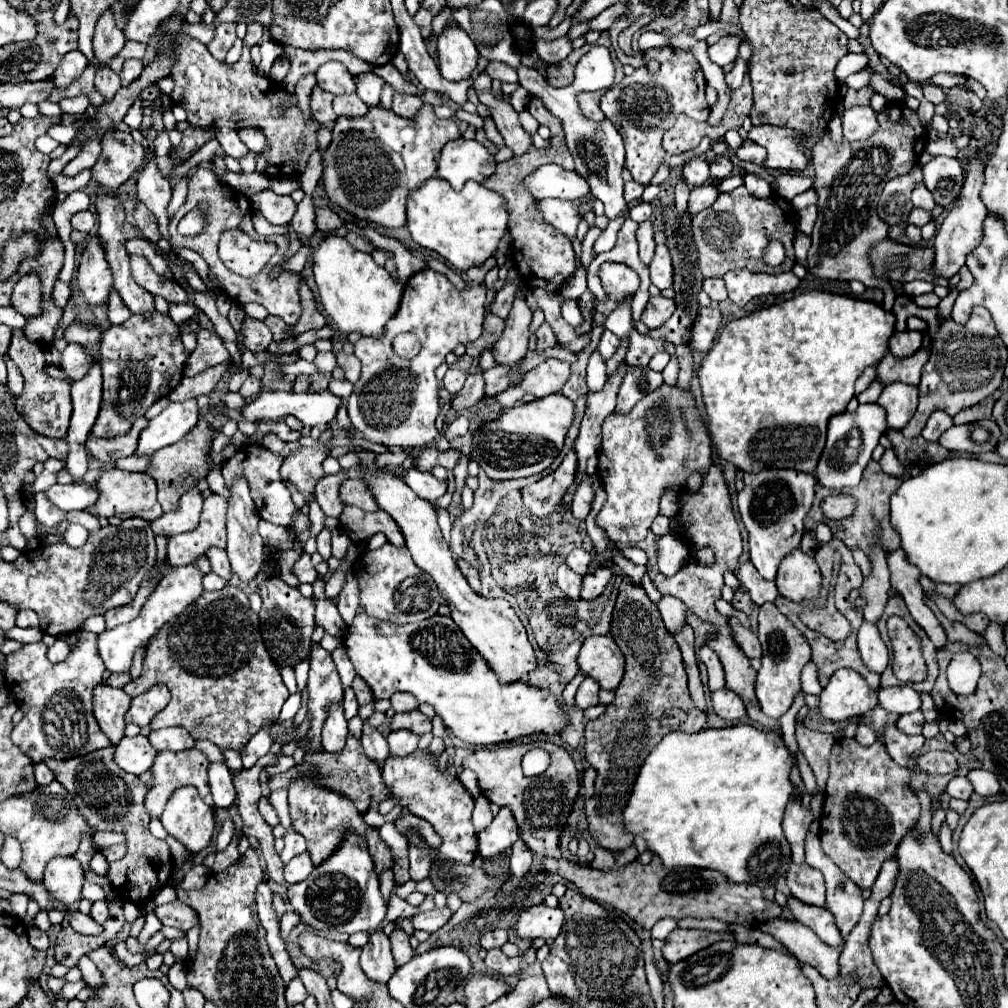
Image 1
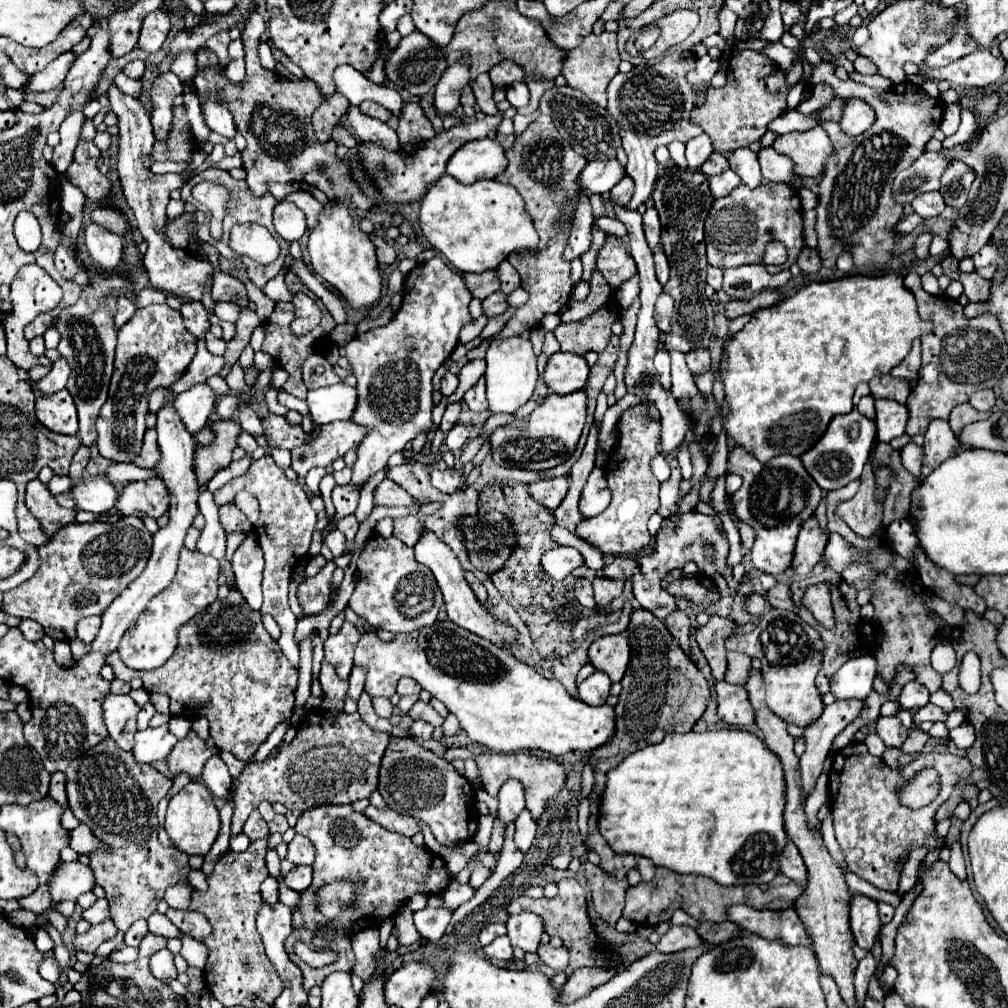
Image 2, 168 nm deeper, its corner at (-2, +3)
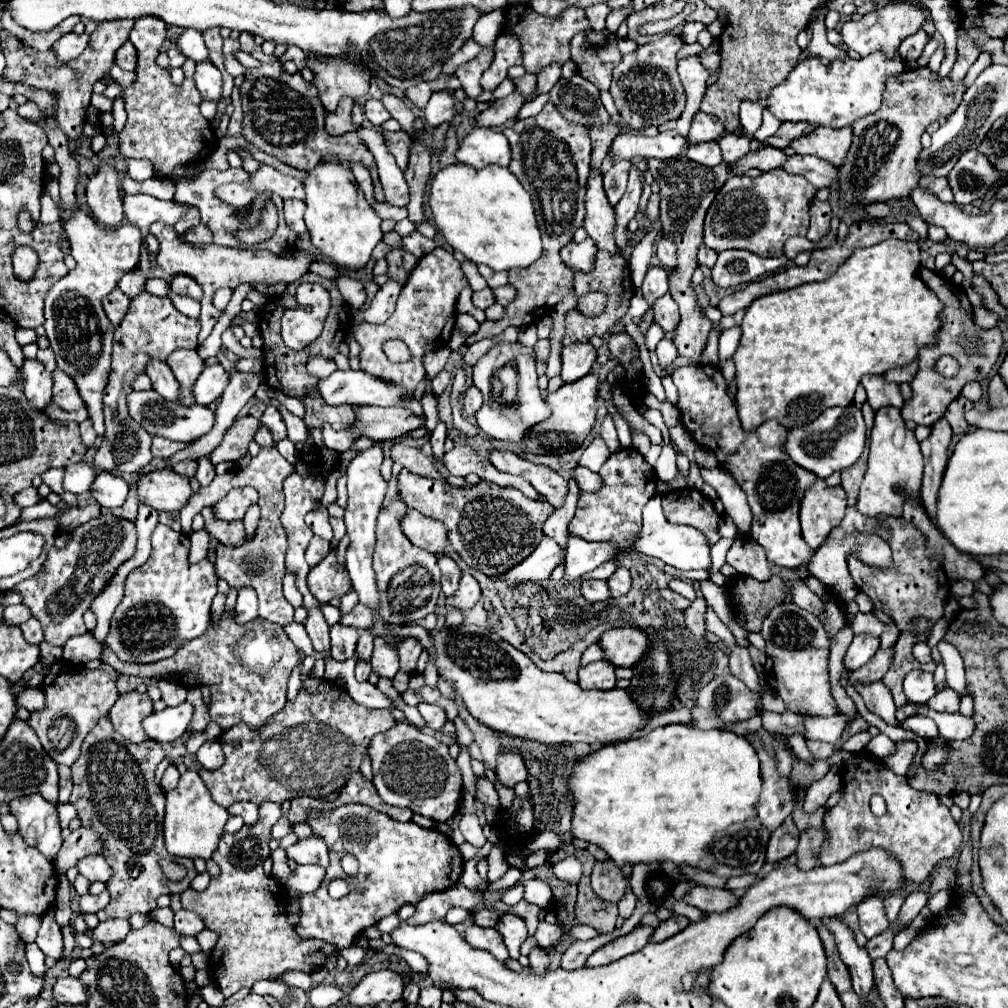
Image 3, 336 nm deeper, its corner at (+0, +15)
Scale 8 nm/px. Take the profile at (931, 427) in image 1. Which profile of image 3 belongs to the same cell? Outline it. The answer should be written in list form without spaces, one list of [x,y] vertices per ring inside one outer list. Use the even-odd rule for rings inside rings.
[[[940,418],[932,426],[930,438],[922,442],[924,454],[924,482],[922,482],[922,506],[928,518],[936,524],[936,492],[940,488],[940,480],[944,476],[944,468],[948,462],[948,444],[952,440],[952,428],[946,418]]]

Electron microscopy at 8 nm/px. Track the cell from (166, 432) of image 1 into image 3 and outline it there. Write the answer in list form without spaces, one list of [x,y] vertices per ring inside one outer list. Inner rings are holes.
[[[214,364],[214,366],[206,366],[204,372],[200,374],[198,382],[194,384],[194,398],[200,406],[208,406],[212,402],[216,402],[224,388],[230,382],[230,374],[224,370],[222,364]]]

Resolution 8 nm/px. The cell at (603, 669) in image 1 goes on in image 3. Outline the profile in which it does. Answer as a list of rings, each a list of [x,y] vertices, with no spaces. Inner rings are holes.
[[[634,626],[614,628],[602,634],[600,646],[608,662],[612,662],[614,666],[632,668],[632,664],[640,662],[640,656],[644,656],[648,648],[648,636],[644,630],[638,630]]]

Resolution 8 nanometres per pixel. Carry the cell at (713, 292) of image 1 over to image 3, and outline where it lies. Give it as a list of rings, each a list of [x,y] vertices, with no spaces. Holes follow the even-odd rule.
[[[700,244],[698,248],[698,264],[712,268],[716,264],[716,252],[712,252],[712,248],[708,248],[706,244]]]

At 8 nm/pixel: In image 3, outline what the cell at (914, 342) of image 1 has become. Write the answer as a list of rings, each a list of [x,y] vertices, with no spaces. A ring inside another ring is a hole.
[[[914,360],[912,364],[908,364],[908,366],[902,366],[902,368],[896,368],[896,370],[890,370],[890,372],[886,372],[884,374],[884,380],[886,382],[894,382],[894,384],[904,384],[904,382],[912,382],[914,380],[914,376],[916,376],[916,372],[918,372],[918,360]]]

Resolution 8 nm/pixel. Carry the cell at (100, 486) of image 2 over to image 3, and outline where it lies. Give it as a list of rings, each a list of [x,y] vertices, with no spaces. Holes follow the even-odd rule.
[[[100,474],[96,476],[92,484],[92,496],[98,500],[100,506],[104,508],[116,508],[126,502],[128,496],[128,484],[122,476],[116,474]]]

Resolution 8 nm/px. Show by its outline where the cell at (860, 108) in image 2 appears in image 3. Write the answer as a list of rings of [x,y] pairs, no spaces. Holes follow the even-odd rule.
[[[874,52],[872,56],[864,56],[860,60],[832,60],[830,68],[818,58],[806,58],[788,74],[784,84],[772,88],[768,96],[768,110],[782,122],[810,122],[814,126],[830,126],[840,130],[876,112],[882,104],[886,80],[890,76],[898,76],[902,70],[904,60],[900,54],[886,58],[882,52]]]

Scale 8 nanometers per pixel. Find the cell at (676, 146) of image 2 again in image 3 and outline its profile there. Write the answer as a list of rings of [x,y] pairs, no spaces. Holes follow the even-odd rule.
[[[690,56],[686,60],[678,62],[678,76],[680,76],[680,82],[686,92],[686,108],[676,120],[668,120],[668,124],[660,124],[658,130],[660,132],[678,130],[682,136],[686,136],[694,114],[700,110],[700,102],[706,92],[706,80],[708,80],[710,72],[700,64],[700,60],[696,56]]]

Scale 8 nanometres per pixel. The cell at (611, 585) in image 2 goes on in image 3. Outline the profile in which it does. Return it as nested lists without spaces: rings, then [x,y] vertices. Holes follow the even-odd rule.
[[[618,566],[616,572],[614,572],[614,574],[610,576],[610,580],[608,580],[612,598],[620,598],[620,596],[624,596],[624,594],[630,590],[630,584],[632,584],[632,578],[630,578],[628,568]]]

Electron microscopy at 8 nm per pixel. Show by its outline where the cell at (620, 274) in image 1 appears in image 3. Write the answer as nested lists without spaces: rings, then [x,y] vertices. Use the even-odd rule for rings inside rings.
[[[590,170],[588,190],[586,190],[586,218],[584,230],[596,242],[598,250],[606,250],[616,254],[618,248],[614,244],[614,208],[606,200],[602,188],[602,170]]]

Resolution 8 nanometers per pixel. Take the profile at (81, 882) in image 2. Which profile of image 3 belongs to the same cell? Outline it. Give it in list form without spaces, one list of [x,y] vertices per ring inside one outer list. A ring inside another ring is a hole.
[[[86,856],[76,864],[78,872],[82,876],[86,876],[90,882],[108,882],[112,878],[112,868],[108,866],[108,862],[104,860],[104,856]]]

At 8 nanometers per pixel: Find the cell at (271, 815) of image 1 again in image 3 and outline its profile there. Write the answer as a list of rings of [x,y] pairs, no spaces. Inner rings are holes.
[[[264,802],[256,824],[244,826],[236,834],[222,834],[220,846],[212,860],[222,868],[220,876],[210,880],[204,892],[188,888],[180,894],[182,908],[202,916],[208,930],[218,932],[218,944],[210,954],[210,970],[222,994],[229,998],[244,986],[251,988],[256,980],[276,980],[282,972],[298,968],[314,972],[324,966],[326,956],[336,952],[332,944],[318,939],[300,938],[288,922],[288,894],[272,876],[266,876],[262,862],[268,858],[270,830],[280,818],[280,804]]]

